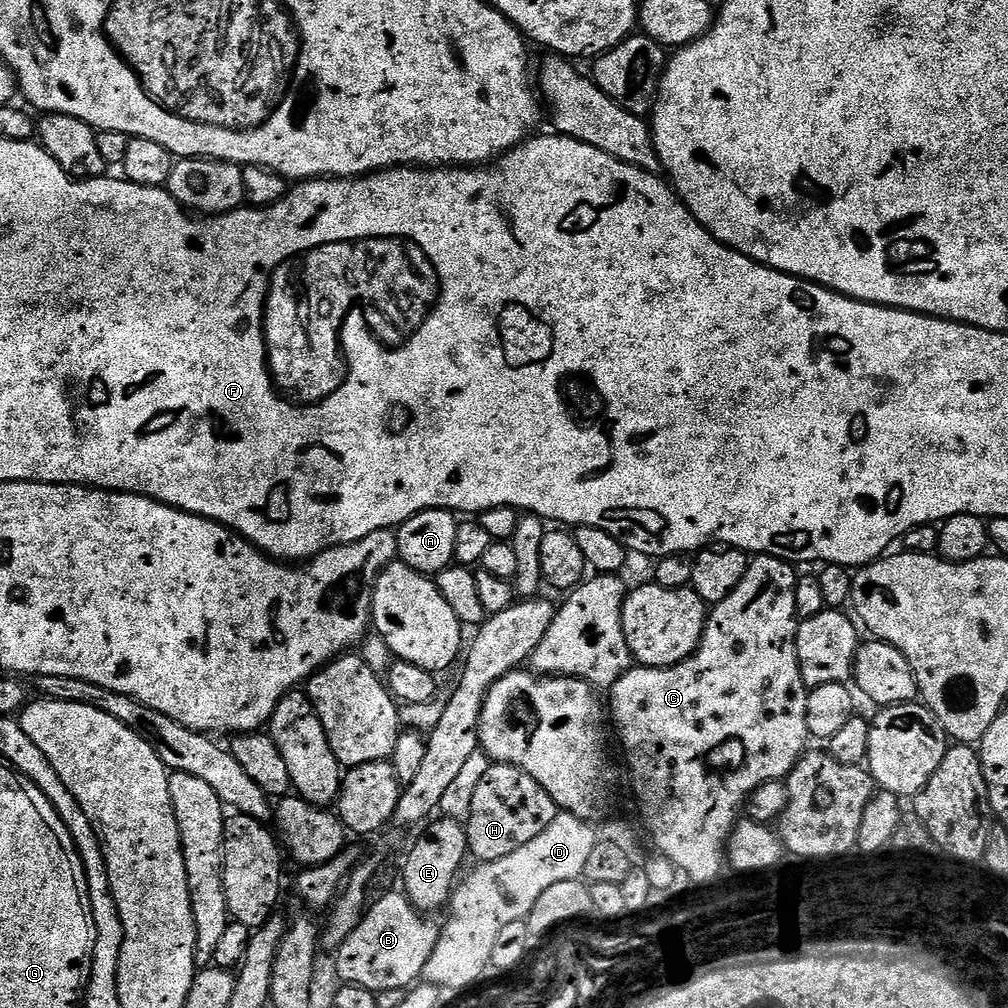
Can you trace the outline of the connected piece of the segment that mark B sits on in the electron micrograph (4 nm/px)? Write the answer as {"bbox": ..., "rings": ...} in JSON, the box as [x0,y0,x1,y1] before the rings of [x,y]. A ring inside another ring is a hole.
{"bbox":[335,891,441,993],"rings":[[[403,891],[388,892],[381,900],[373,899],[354,934],[335,953],[339,979],[375,993],[411,989],[421,979],[423,967],[438,945],[441,925],[432,920],[435,919],[421,915]]]}

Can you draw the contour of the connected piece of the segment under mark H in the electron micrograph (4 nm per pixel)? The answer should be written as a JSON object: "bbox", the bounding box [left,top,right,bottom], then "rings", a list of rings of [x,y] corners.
{"bbox":[466,763,557,864],"rings":[[[489,763],[482,782],[478,782],[478,790],[474,790],[474,803],[470,805],[470,818],[466,822],[471,859],[485,864],[514,854],[514,850],[538,838],[557,814],[554,798],[526,770],[514,764]]]}

